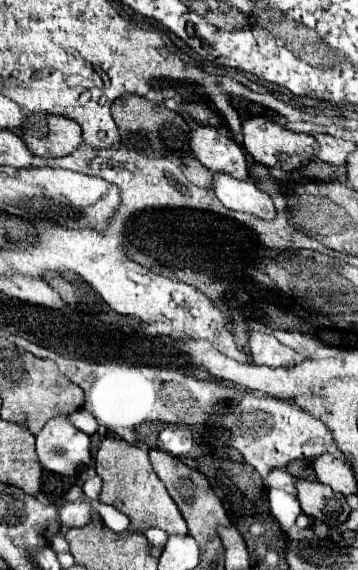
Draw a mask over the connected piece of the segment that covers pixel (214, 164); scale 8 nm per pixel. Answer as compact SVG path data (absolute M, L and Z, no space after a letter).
M197 125L189 137L191 151L211 171L229 173L237 179L247 177L247 163L241 147L221 129Z

